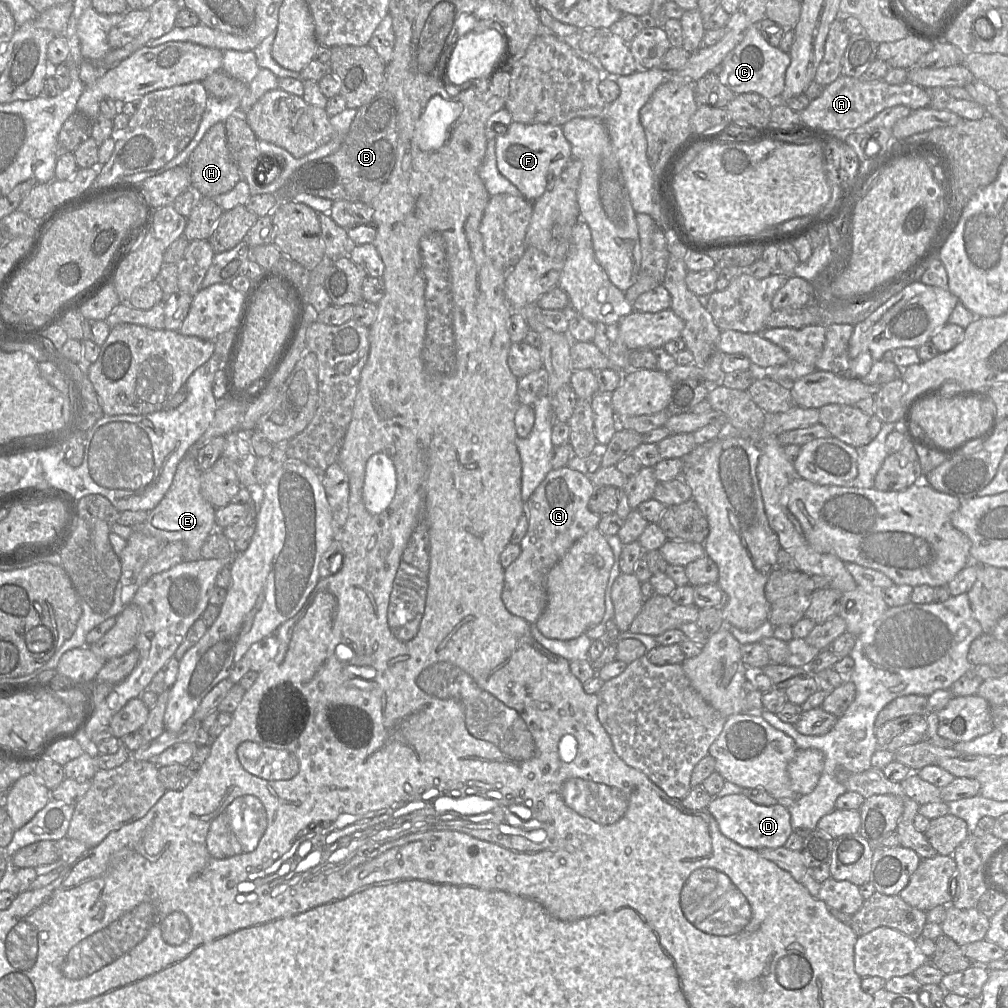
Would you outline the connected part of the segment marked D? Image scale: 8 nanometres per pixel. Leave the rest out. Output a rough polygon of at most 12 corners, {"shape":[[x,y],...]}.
{"shape":[[742,794],[706,810],[745,848],[781,848],[792,834],[788,803]]}

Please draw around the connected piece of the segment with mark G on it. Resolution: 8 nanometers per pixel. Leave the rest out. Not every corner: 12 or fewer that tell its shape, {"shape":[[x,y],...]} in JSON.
{"shape":[[551,470],[524,505],[521,553],[504,571],[502,601],[535,624],[546,578],[597,528],[596,486]]}

